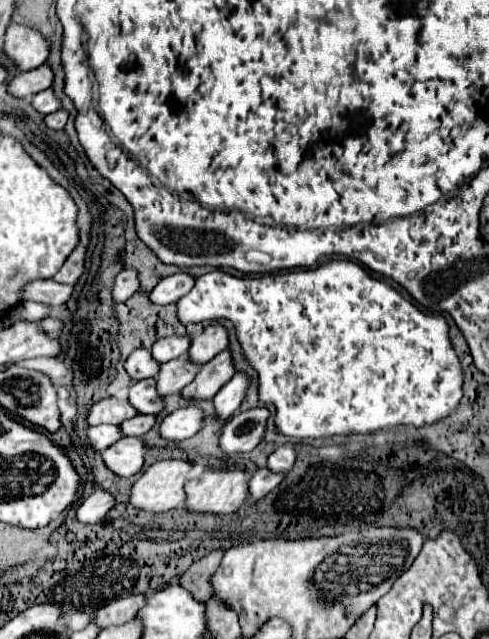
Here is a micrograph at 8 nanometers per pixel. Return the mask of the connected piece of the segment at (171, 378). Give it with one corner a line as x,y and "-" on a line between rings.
182,355
178,359
168,361
166,365
160,367
160,375
158,375
158,393
162,397
172,395
182,391
186,385
190,385
194,381
194,377
198,375
200,365
192,363
188,359
188,355

